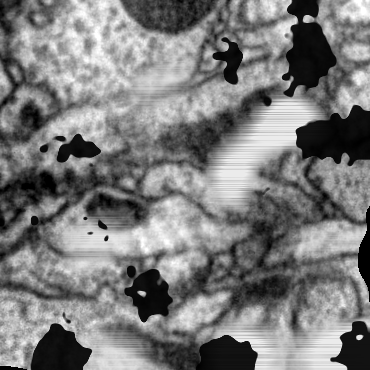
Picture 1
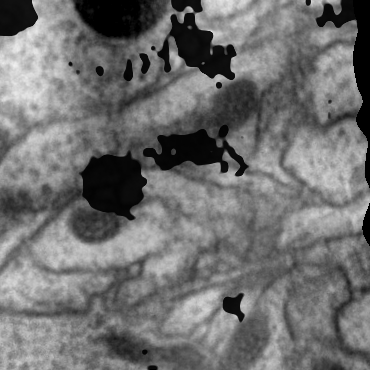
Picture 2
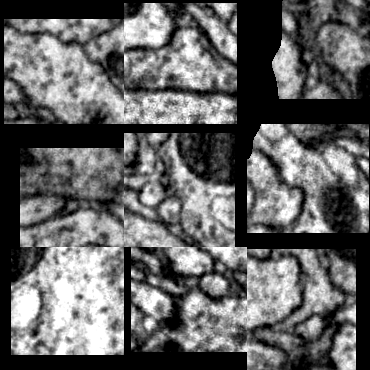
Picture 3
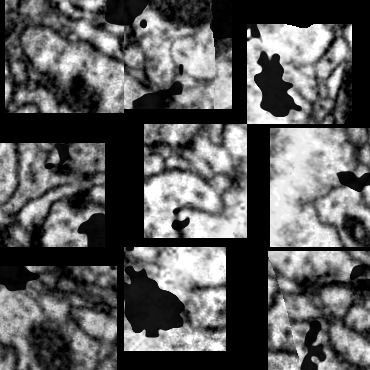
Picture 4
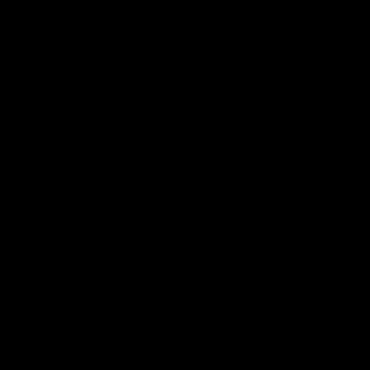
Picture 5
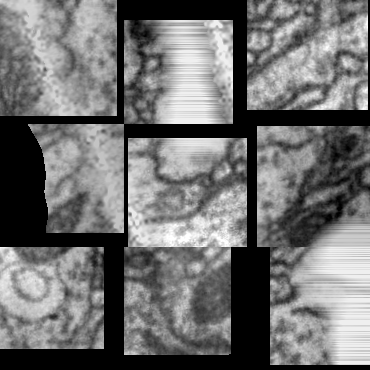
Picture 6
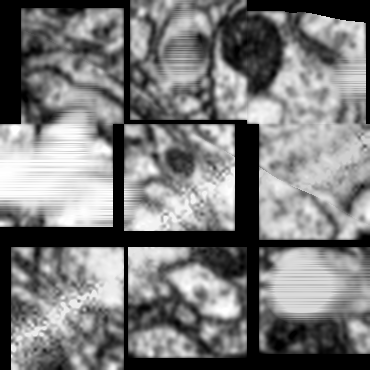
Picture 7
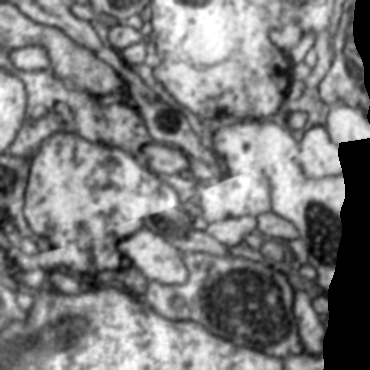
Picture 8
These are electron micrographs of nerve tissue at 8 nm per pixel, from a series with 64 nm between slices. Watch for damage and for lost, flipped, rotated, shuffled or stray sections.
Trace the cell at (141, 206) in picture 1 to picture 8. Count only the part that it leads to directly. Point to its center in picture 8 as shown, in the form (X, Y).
(148, 253)

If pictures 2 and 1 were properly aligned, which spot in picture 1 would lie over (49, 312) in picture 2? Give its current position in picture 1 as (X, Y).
(59, 296)

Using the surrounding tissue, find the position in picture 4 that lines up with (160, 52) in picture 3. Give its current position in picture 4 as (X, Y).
(273, 313)

